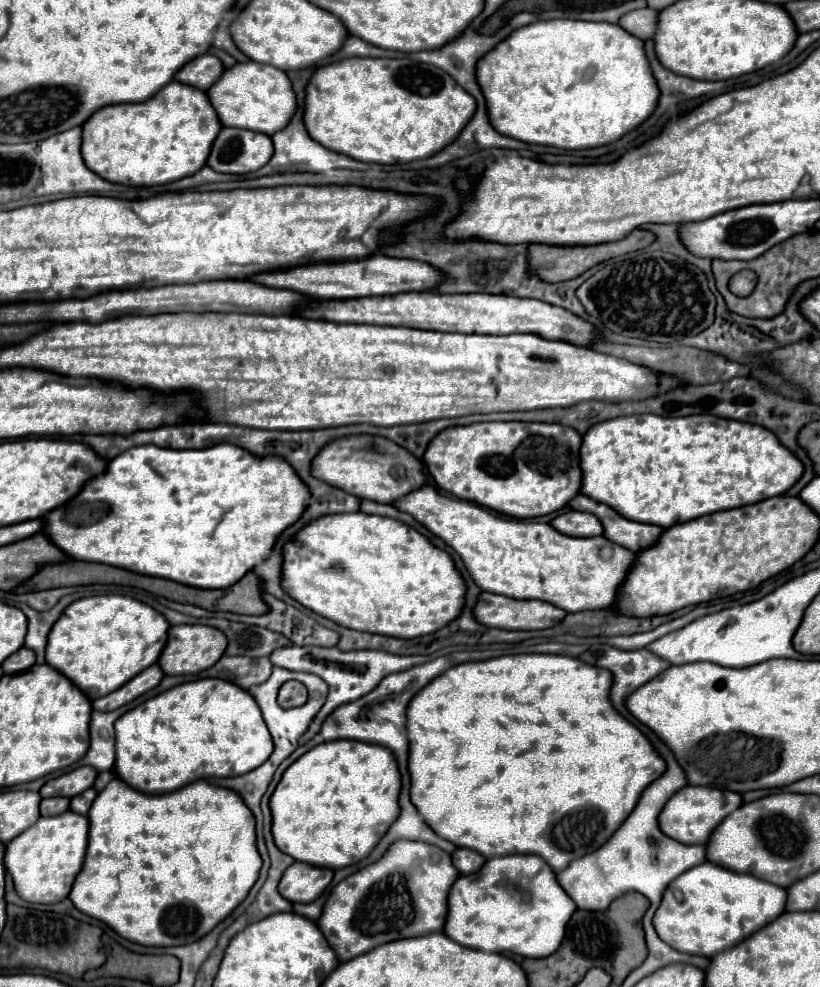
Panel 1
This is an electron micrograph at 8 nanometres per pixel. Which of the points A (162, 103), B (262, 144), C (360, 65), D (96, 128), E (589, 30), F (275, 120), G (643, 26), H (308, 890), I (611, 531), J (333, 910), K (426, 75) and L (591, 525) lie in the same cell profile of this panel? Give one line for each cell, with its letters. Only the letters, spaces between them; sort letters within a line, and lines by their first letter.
A D
B
C K
E
F
G
H
I
J
L

